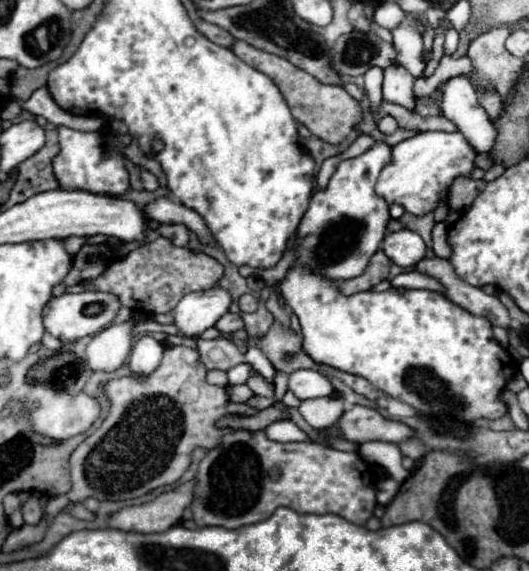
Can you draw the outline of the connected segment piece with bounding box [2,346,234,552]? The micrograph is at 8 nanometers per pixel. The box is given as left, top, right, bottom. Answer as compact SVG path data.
M168 346L162 356L162 364L144 380L138 378L118 378L110 380L102 386L102 394L110 402L108 416L102 420L102 424L72 452L70 456L70 476L72 476L72 490L68 494L56 496L48 500L48 516L36 524L36 526L20 526L14 528L6 542L4 552L28 546L32 542L42 540L46 522L56 516L60 510L70 506L72 502L82 502L84 498L96 498L96 500L128 500L148 494L154 488L174 484L190 466L190 456L196 446L202 446L206 450L214 448L220 438L228 432L234 432L232 428L218 430L216 420L226 416L226 390L220 386L212 386L206 382L206 368L198 362L198 352L194 348L186 346Z

